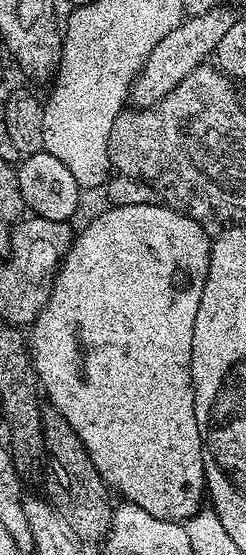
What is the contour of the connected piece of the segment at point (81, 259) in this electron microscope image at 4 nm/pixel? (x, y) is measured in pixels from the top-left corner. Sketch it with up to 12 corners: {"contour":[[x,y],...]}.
{"contour":[[74,235],[27,343],[116,495],[207,496],[191,334],[211,236]]}

